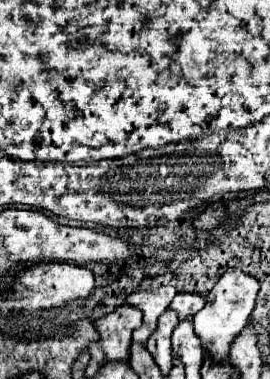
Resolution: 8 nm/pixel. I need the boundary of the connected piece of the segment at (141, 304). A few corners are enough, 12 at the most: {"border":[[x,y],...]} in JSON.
{"border":[[173,286],[133,292],[129,306],[143,312],[133,342],[147,344],[159,316],[169,308]]}

